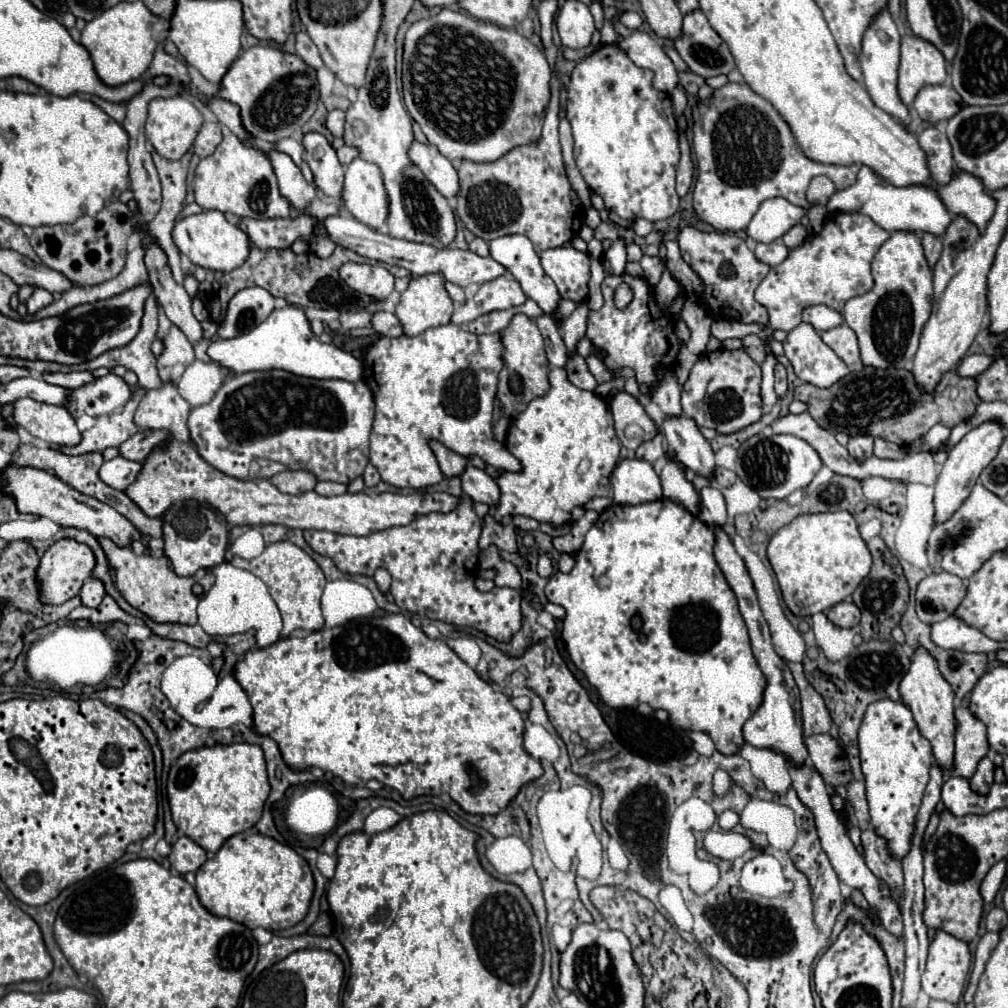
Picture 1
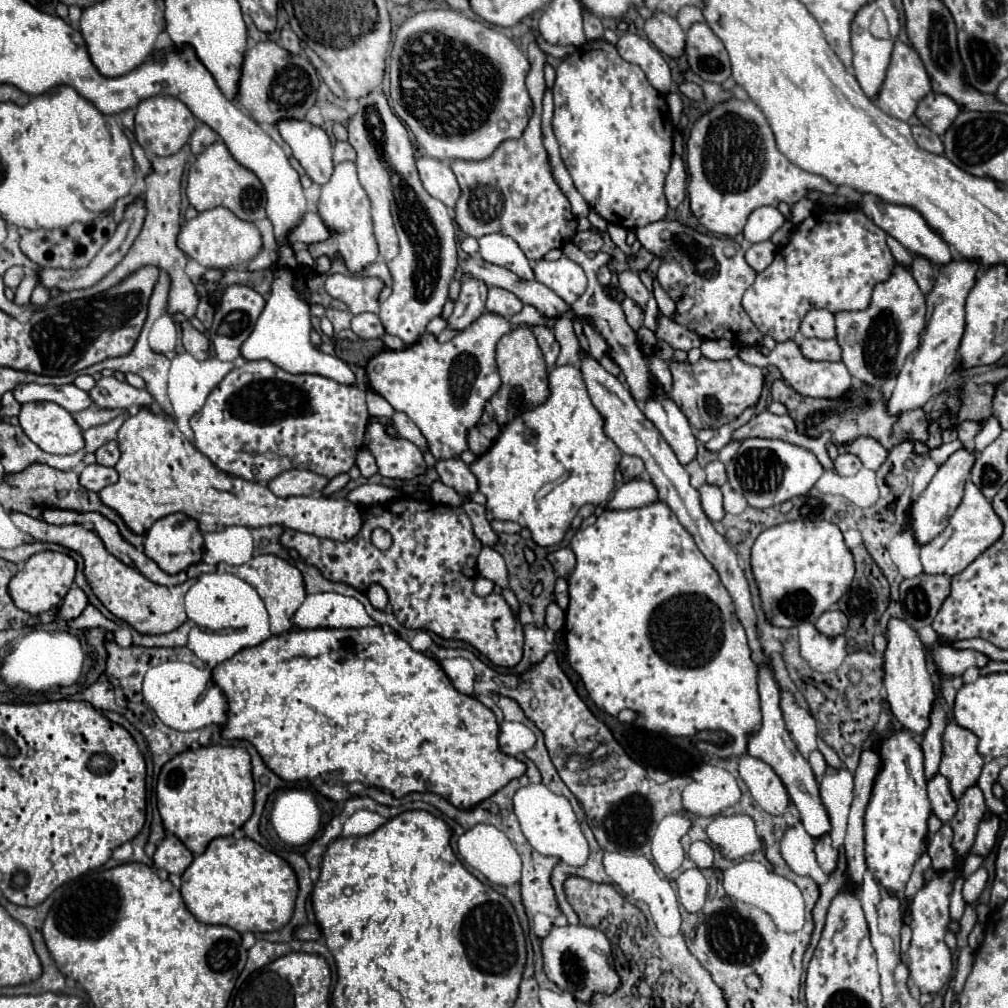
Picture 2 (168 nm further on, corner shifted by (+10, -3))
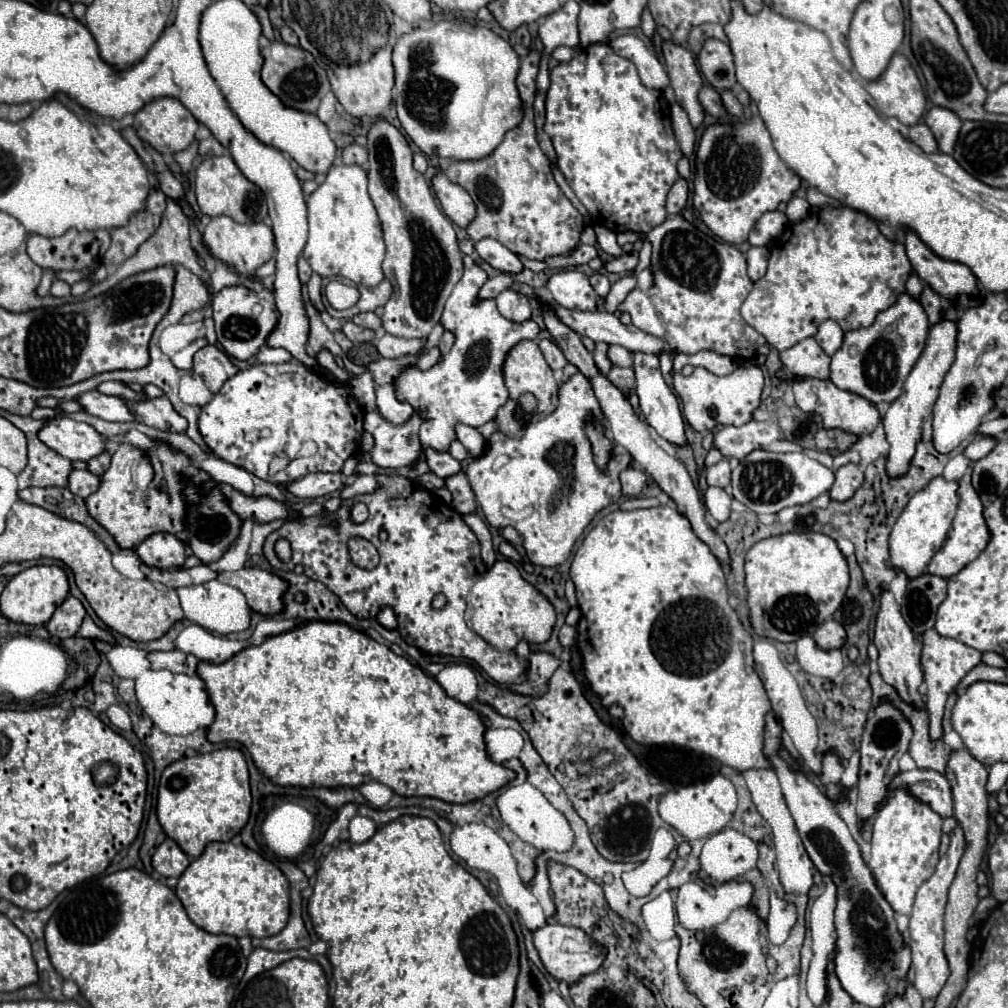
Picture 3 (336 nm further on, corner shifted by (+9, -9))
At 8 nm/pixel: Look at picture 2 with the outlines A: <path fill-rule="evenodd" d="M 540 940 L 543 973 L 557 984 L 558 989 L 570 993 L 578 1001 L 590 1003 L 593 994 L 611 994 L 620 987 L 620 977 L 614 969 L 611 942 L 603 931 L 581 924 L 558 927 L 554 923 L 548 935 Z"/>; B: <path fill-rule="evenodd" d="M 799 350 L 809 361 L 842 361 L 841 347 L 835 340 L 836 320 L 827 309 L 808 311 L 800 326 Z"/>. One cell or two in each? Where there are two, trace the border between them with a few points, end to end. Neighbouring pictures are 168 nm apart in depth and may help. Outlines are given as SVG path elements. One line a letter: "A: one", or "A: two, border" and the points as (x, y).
A: one
B: two, border (801, 338), (818, 338), (834, 339)

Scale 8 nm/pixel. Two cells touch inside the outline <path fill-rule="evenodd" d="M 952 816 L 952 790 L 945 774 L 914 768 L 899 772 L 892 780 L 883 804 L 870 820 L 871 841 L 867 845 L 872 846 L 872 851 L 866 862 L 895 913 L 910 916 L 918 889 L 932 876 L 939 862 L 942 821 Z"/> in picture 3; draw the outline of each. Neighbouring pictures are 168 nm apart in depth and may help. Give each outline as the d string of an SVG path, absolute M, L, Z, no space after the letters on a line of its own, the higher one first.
M914 768L898 773L892 780L889 790L908 788L914 797L929 805L942 820L953 816L951 785L945 774L930 769Z
M908 788L889 790L870 820L871 841L867 845L872 846L872 851L870 859L867 855L867 866L895 913L910 916L918 889L934 873L939 862L942 821L938 813L914 797Z

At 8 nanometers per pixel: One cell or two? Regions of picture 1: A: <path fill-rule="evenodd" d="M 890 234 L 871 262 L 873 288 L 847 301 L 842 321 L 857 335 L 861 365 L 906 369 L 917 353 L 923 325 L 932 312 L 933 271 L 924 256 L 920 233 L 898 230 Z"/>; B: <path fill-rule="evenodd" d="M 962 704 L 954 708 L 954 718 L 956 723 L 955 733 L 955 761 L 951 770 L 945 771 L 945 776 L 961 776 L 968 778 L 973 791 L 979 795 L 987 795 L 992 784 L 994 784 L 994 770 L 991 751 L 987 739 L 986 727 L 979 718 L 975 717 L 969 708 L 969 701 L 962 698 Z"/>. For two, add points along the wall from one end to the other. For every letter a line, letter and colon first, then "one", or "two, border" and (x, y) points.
A: one
B: two, border (990, 754), (988, 753), (978, 762), (970, 778)

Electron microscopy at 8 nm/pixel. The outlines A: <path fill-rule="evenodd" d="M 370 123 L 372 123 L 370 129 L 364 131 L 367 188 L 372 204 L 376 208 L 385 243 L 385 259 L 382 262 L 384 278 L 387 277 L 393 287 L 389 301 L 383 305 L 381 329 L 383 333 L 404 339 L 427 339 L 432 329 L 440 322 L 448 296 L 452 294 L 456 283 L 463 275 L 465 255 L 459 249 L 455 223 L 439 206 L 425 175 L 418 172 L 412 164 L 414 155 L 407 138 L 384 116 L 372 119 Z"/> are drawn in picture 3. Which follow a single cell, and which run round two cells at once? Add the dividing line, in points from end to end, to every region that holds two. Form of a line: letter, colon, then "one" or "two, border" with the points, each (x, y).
A: one

